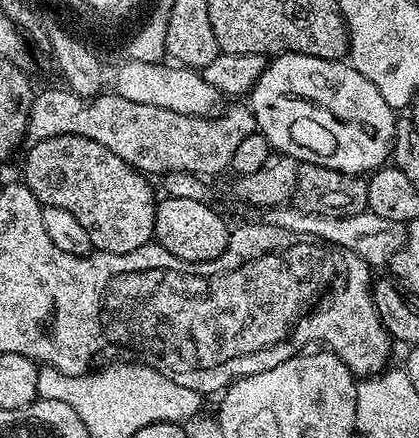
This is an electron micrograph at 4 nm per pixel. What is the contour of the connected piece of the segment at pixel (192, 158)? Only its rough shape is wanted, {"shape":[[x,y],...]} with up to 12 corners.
{"shape":[[44,89],[26,140],[100,142],[143,174],[229,169],[246,106],[207,118]]}

